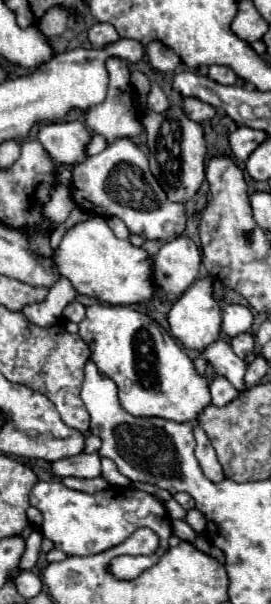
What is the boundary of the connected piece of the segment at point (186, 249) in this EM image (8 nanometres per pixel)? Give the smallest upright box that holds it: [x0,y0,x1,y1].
[153,237,201,301]

